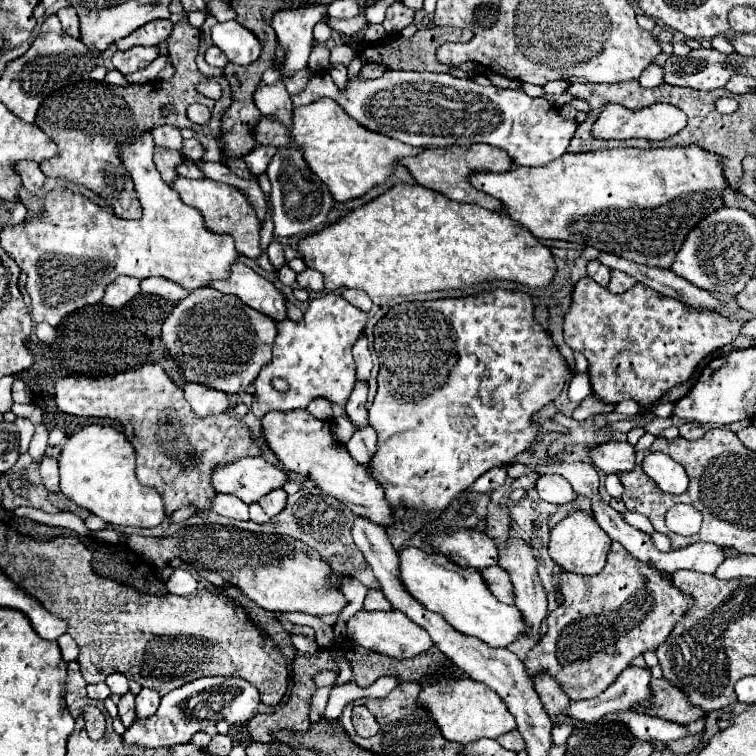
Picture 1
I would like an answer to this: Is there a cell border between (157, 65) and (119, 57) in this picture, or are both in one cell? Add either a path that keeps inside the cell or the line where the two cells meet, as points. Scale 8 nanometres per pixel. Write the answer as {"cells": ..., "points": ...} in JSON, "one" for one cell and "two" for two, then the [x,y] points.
{"cells":"two","points":[[124,74],[129,74],[132,72],[137,72],[138,70],[143,70],[144,68],[146,68],[146,66],[149,66],[159,56]]}

